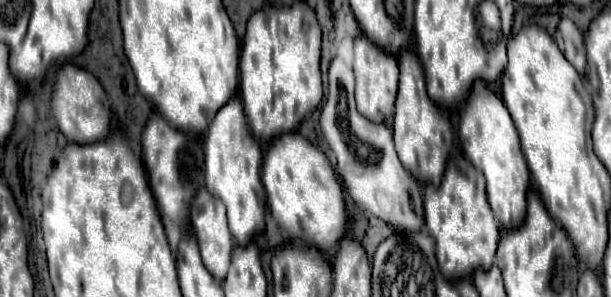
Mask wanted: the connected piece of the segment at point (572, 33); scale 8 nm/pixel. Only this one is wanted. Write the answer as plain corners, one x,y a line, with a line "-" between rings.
561,19
557,25
555,41
565,55
565,59
583,75
585,71
585,45
583,45
583,31
571,21

